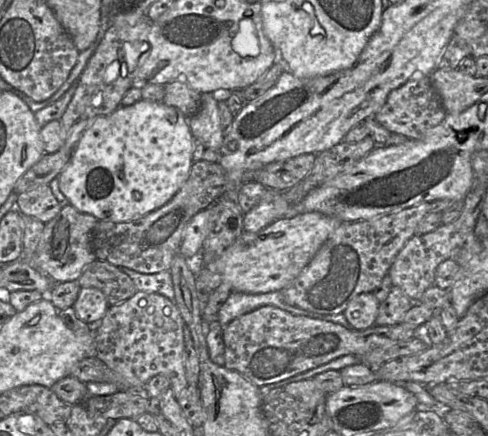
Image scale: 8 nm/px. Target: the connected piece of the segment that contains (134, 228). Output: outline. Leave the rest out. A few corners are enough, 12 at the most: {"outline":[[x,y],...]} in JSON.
{"outline":[[194,162],[162,207],[99,220],[97,259],[170,272],[189,221],[229,189],[220,163]]}

